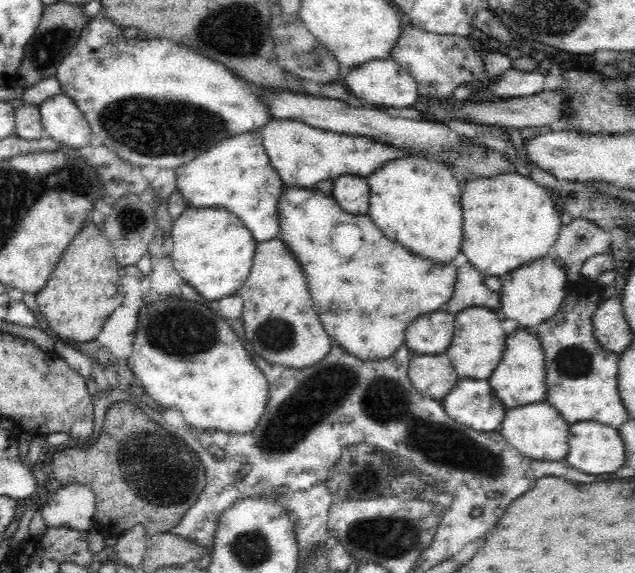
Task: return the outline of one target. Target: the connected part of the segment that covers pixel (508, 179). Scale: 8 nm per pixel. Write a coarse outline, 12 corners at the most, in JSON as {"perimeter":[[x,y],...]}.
{"perimeter":[[528,175],[461,183],[462,253],[501,278],[553,254],[559,203]]}

